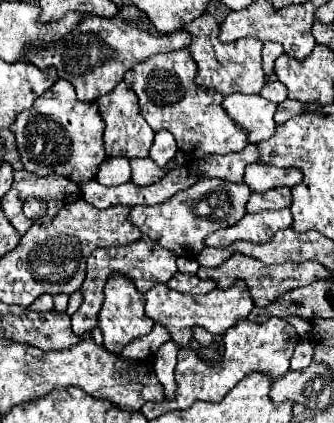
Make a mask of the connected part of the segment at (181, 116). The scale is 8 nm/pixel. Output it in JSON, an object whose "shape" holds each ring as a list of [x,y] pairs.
{"shape":[[[189,49],[153,55],[151,59],[135,65],[125,75],[125,83],[137,93],[143,119],[153,131],[167,129],[173,133],[177,147],[189,157],[203,157],[209,153],[233,153],[249,145],[247,131],[233,123],[229,113],[221,107],[223,95],[217,91],[199,87],[195,83],[197,65],[189,55]]]}

